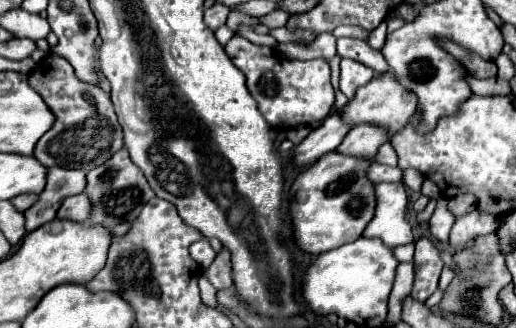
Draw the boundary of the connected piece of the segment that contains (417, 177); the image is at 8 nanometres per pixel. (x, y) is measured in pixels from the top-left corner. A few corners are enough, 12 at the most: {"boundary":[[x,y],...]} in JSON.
{"boundary":[[414,169],[404,171],[404,183],[408,189],[420,193],[422,173]]}

